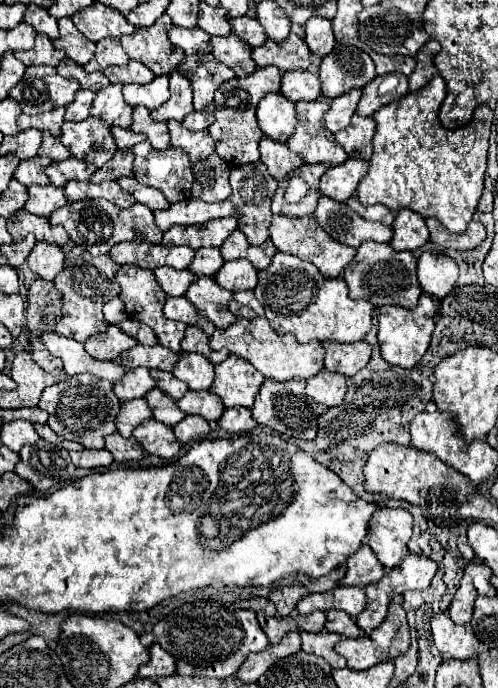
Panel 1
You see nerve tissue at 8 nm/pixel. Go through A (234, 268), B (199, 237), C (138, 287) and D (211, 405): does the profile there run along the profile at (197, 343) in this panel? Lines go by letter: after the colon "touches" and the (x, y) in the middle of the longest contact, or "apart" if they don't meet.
A: apart
B: apart
C: touches (182, 338)
D: apart

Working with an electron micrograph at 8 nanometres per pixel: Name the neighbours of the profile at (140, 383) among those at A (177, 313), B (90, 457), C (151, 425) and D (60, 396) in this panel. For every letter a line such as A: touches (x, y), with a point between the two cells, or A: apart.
A: apart
B: apart
C: apart
D: touches (116, 394)

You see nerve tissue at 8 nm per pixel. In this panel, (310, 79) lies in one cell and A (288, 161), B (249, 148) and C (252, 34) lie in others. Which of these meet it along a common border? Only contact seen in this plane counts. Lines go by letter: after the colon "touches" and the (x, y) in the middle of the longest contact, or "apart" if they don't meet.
A: apart
B: touches (280, 82)
C: apart

